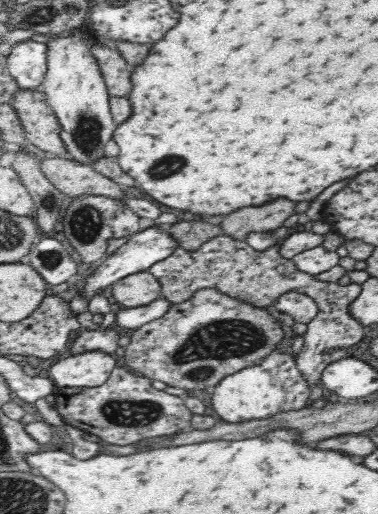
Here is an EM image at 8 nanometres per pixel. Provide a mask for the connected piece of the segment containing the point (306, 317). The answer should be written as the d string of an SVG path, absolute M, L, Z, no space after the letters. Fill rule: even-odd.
M291 291L279 296L269 311L289 314L295 322L308 325L316 319L319 307L312 297Z

